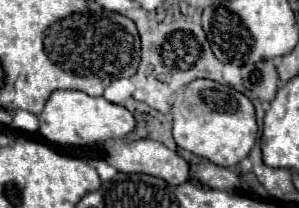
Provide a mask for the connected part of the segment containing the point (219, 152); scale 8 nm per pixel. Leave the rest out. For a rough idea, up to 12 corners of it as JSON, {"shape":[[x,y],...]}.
{"shape":[[211,79],[185,85],[173,137],[219,167],[257,139],[253,103]]}

